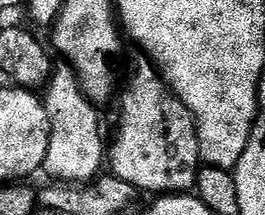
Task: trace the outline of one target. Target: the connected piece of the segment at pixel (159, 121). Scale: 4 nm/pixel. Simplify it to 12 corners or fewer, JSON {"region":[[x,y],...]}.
{"region":[[155,64],[129,74],[111,175],[140,194],[191,193],[196,118]]}

